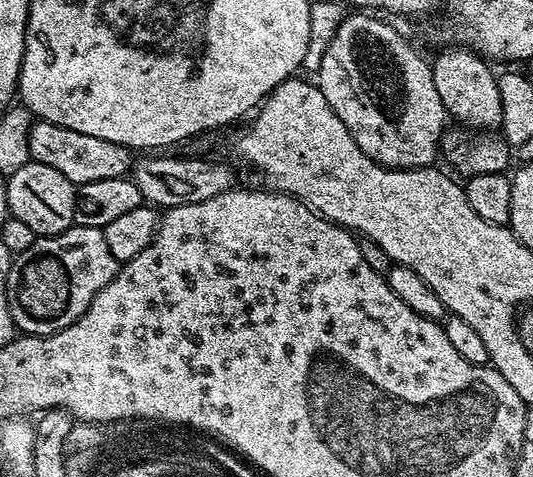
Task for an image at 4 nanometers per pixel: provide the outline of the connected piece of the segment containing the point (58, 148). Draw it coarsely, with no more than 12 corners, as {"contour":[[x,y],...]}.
{"contour":[[40,120],[32,161],[74,186],[126,177],[128,146]]}

